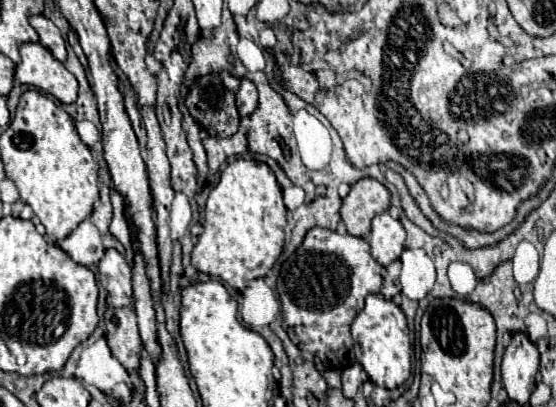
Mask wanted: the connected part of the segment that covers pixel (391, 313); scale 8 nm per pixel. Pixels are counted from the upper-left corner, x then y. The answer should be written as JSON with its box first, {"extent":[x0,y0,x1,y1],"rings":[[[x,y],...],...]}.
{"extent":[351,293,411,389],"rings":[[[379,293],[369,295],[365,299],[363,311],[355,317],[355,321],[351,325],[351,335],[355,339],[355,357],[363,365],[371,383],[375,383],[377,387],[395,389],[395,387],[403,385],[409,379],[409,375],[411,375],[411,341],[409,341],[409,335],[407,335],[407,321],[405,321],[405,315],[403,315],[401,307],[397,307],[393,301],[387,301]]]}

